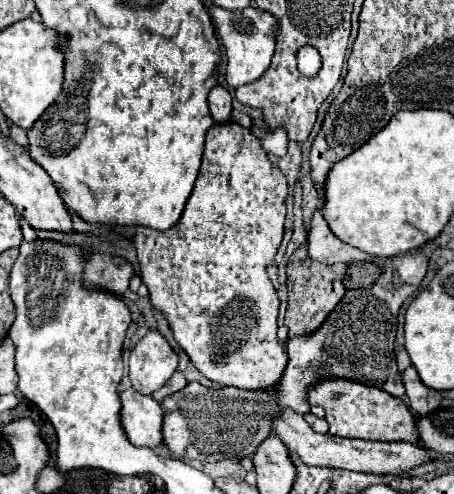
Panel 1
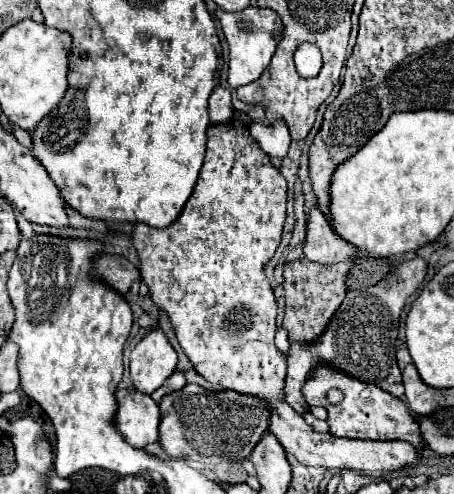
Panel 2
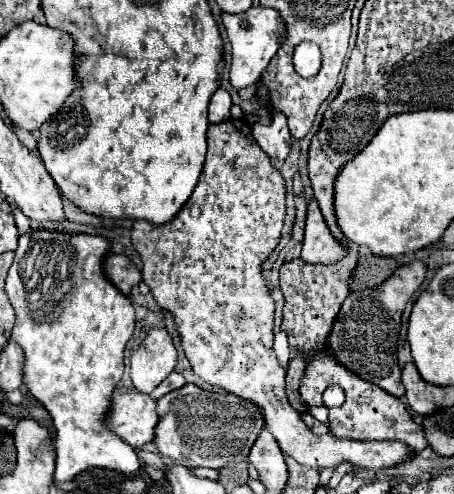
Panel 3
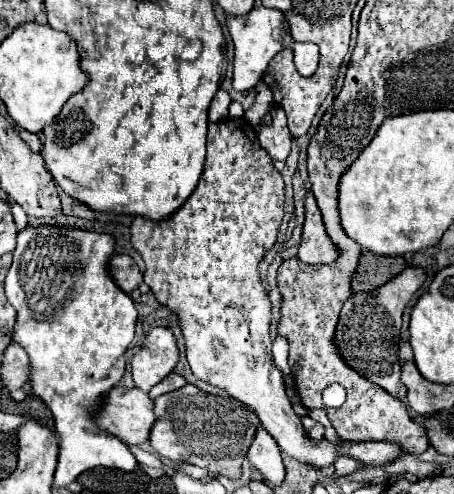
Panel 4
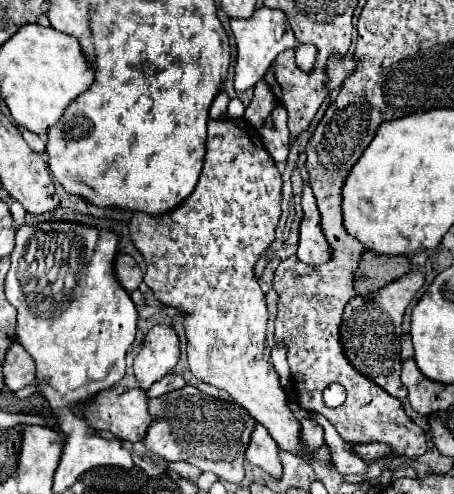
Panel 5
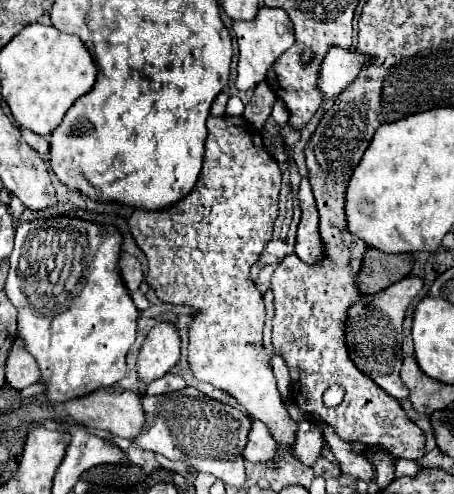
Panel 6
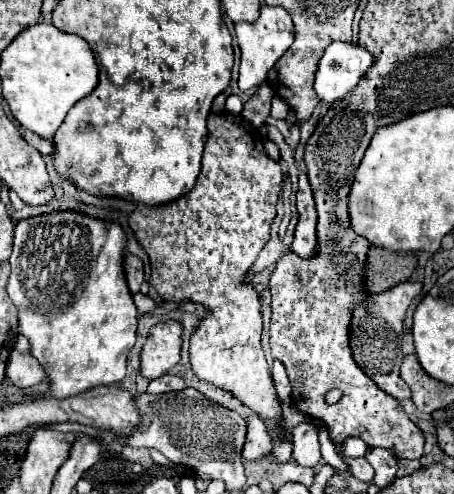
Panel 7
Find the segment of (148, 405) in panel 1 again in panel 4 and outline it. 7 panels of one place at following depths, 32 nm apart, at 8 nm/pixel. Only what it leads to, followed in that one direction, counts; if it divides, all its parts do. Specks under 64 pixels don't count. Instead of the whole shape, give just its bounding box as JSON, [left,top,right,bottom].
[96,386,154,444]

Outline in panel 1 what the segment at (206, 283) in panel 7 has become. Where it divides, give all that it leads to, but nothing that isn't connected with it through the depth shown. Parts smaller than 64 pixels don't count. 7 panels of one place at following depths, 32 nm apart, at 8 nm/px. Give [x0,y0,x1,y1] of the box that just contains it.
[134,122,430,474]

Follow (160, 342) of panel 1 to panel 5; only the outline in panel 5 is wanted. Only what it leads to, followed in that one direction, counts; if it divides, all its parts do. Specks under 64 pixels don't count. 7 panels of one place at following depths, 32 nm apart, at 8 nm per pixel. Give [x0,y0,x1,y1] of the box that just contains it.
[134,324,180,390]

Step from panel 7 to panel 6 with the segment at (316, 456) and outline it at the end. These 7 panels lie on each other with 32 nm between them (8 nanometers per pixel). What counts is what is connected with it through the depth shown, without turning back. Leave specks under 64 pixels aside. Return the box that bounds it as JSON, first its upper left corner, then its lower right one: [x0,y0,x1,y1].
[292,420,322,466]

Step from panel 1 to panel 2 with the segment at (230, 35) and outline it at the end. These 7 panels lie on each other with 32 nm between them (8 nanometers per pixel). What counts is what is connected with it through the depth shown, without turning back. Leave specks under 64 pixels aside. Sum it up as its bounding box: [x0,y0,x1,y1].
[216,6,282,88]

